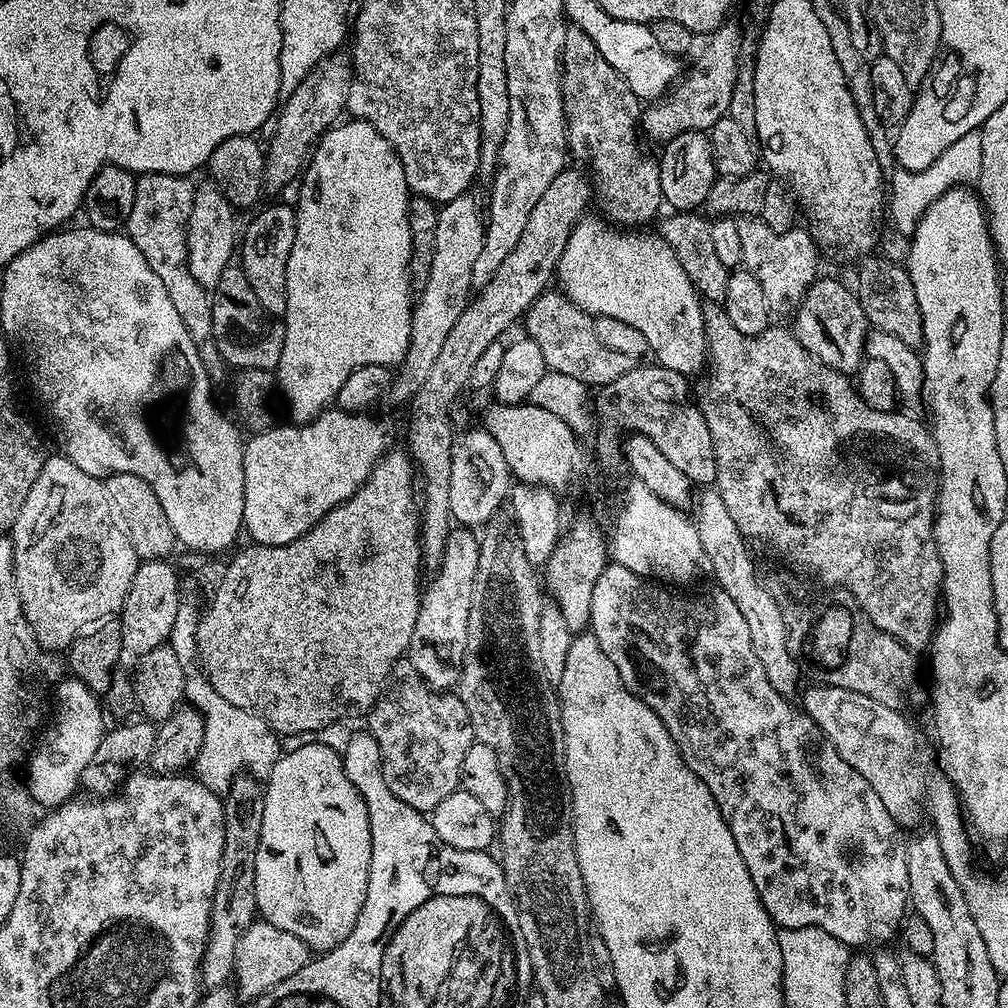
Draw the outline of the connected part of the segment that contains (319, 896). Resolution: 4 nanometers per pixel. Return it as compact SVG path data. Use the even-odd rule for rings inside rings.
M315 742L283 753L266 778L262 838L254 862L256 910L264 921L302 938L313 953L329 952L348 937L358 922L358 914L362 914L371 853L366 802L354 790L350 778L346 778L341 753Z

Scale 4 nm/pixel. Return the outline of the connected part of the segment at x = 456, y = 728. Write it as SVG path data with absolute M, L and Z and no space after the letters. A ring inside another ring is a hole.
M402 658L392 668L376 705L366 717L367 731L378 742L380 761L382 762L382 778L386 778L386 786L397 798L402 798L406 806L425 814L431 814L442 798L460 788L462 774L462 758L466 758L466 750L474 743L470 714L466 714L466 706L459 695L448 690L432 688L418 674L418 670L407 660Z

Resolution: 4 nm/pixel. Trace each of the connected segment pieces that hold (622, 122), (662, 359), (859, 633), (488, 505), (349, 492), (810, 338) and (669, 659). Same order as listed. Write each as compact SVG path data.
M575 26L564 33L564 49L560 52L560 81L568 123L568 151L573 161L581 160L592 171L591 191L596 200L600 199L599 211L616 226L647 225L644 223L654 219L665 203L659 159L640 149L642 136L638 125L641 123L642 101L636 97L634 90L630 90L630 86L626 86L622 74L618 74L618 70L614 70L614 66L610 66L602 54L598 54L598 46L594 46L594 42L590 42L590 38L586 38L586 34Z
M585 215L573 226L555 271L558 280L560 278L559 287L589 316L619 318L621 322L642 330L649 353L653 357L656 355L654 360L659 367L674 370L685 378L695 377L705 367L708 358L704 309L697 288L687 276L682 262L660 234L651 236L644 232L648 230L621 230L607 219L596 216Z
M863 618L856 624L856 646L852 647L848 659L848 670L842 670L842 676L835 676L833 687L854 690L855 693L866 694L884 706L897 709L902 696L907 696L910 703L924 707L929 703L929 691L920 682L920 664L917 653L905 647L892 635L876 634L869 628Z
M473 427L455 441L450 462L450 510L452 520L460 526L487 525L497 515L500 503L507 501L510 473L506 458L502 458L502 446L483 427Z
M325 410L316 417L315 420L307 424L277 423L275 426L266 429L264 432L257 432L249 435L244 440L244 457L242 458L242 478L244 479L244 523L242 525L245 533L252 535L251 539L258 544L266 546L282 546L294 542L299 536L304 536L327 512L334 510L340 504L344 504L363 484L368 483L368 475L372 472L380 457L389 451L388 432L384 429L384 424L380 420L375 420L372 414L349 414L339 410Z
M817 278L795 308L796 321L790 328L804 349L835 372L855 373L865 359L864 337L870 331L862 302L855 291L840 280Z
M609 563L594 584L591 635L614 662L625 686L662 718L681 758L714 794L773 924L821 928L832 935L832 824L828 824L832 808L824 816L824 788L812 780L816 768L800 768L800 744L813 743L814 723L799 707L792 708L789 697L770 686L770 678L754 654L746 618L730 594L713 590L701 596L679 596L676 592L626 570L626 566Z

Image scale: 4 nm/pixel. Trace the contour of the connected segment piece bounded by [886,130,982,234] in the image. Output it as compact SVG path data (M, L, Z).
M979 130L966 134L962 138L958 138L958 142L954 142L954 146L950 146L945 152L939 156L926 170L918 170L917 172L905 172L898 170L890 177L890 195L886 200L886 208L892 212L892 220L896 223L896 228L905 234L911 234L916 231L916 223L924 216L924 211L928 209L934 201L944 192L949 192L951 188L959 188L961 186L972 186L980 179L980 167L982 166L982 134Z

